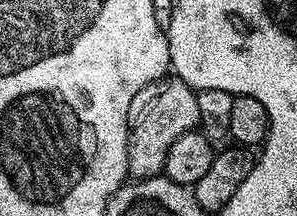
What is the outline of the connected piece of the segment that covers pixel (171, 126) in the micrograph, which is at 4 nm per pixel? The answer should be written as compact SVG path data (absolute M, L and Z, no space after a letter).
M176 78L162 83L160 88L161 92L155 93L141 109L136 109L135 119L129 126L129 176L139 180L162 175L167 150L171 150L175 138L194 131L199 125L199 102L194 89Z

